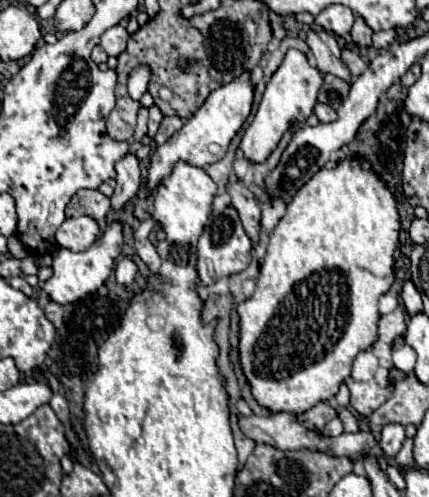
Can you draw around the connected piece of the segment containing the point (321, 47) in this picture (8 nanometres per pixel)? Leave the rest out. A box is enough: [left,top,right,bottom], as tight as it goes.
[307,30,351,82]

